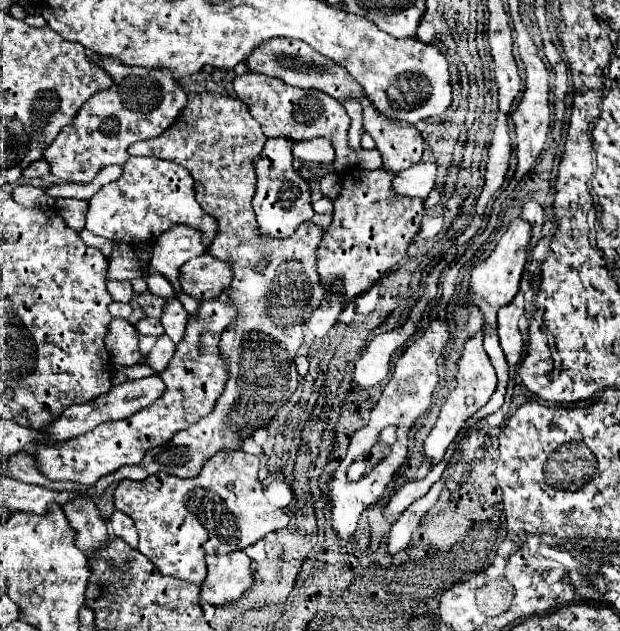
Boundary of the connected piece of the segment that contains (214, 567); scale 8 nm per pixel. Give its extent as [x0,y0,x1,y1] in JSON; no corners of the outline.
[200,551,254,603]

